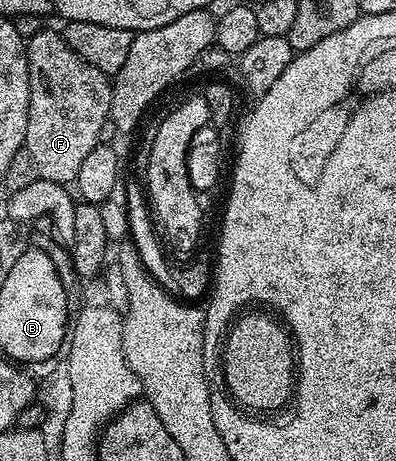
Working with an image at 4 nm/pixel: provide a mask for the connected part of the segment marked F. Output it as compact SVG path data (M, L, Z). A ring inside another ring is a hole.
M39 30L25 42L29 68L29 112L25 148L33 156L39 177L74 183L85 156L100 145L101 128L111 116L112 79L85 64L56 30Z

